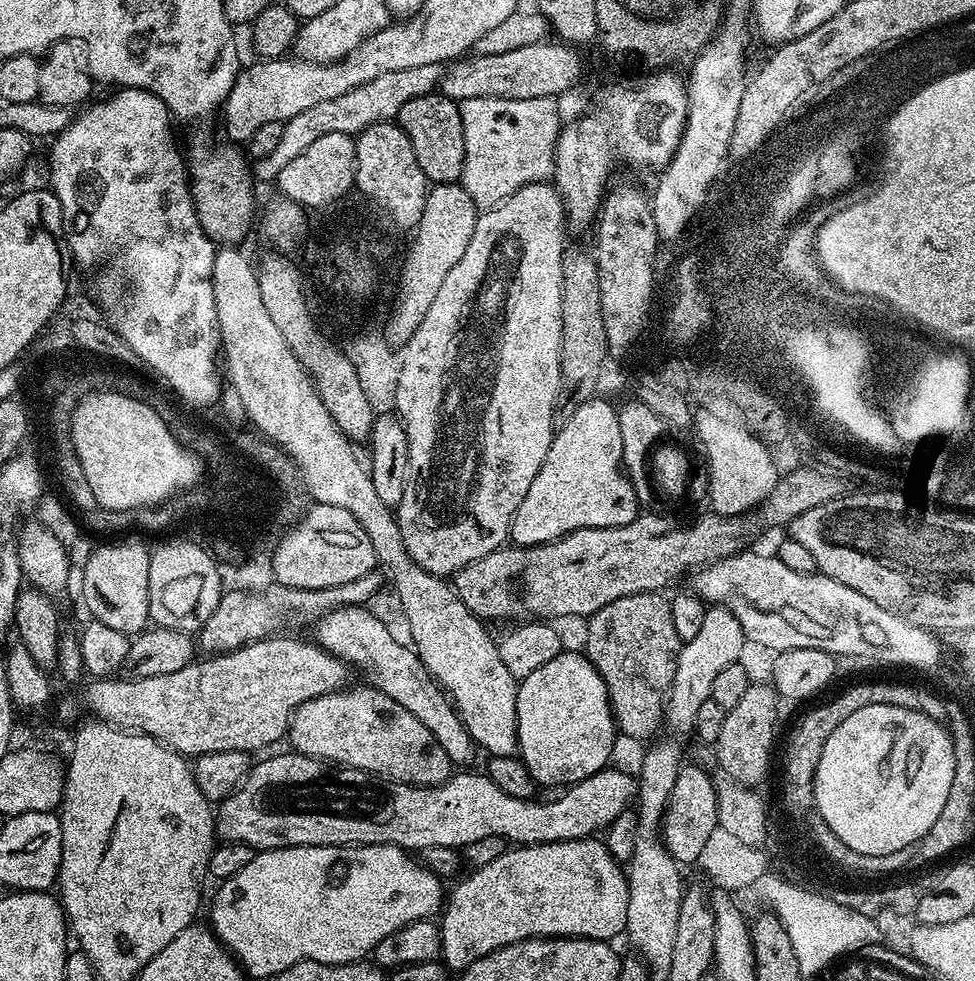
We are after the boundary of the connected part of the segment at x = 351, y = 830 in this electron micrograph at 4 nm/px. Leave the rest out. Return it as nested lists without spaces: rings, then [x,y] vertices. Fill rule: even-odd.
[[[287,750],[281,756],[272,756],[261,764],[253,763],[239,788],[225,800],[219,801],[216,834],[221,841],[242,842],[253,850],[266,848],[293,848],[294,846],[355,846],[357,844],[393,844],[405,850],[423,850],[430,846],[446,846],[457,850],[482,838],[500,836],[512,846],[549,844],[563,840],[586,840],[603,833],[637,799],[638,780],[628,772],[619,772],[609,766],[590,778],[571,785],[557,800],[543,804],[540,798],[523,800],[498,790],[486,774],[460,770],[449,776],[445,784],[421,788],[418,784],[399,784],[364,772],[361,768],[345,768],[331,762],[301,756]]]

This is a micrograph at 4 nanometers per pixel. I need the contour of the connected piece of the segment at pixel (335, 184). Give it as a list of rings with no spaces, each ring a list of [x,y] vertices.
[[[346,133],[325,134],[319,139],[315,139],[310,146],[306,146],[302,154],[293,158],[283,167],[282,172],[275,178],[275,187],[280,187],[279,192],[289,200],[303,204],[305,209],[320,210],[326,207],[326,201],[334,196],[340,196],[340,192],[351,193],[356,182],[356,140]]]

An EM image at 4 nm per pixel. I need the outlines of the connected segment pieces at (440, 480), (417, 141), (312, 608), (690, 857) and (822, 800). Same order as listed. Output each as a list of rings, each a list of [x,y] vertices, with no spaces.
[[[496,207],[481,211],[479,215],[477,215],[474,234],[470,237],[470,244],[466,247],[465,253],[463,253],[462,258],[451,267],[449,274],[443,279],[442,286],[439,287],[438,294],[434,297],[434,302],[431,303],[430,308],[426,311],[426,316],[423,318],[422,324],[418,326],[408,343],[402,346],[407,350],[408,355],[405,355],[402,374],[397,381],[397,386],[400,387],[400,408],[403,409],[403,414],[407,417],[408,432],[411,437],[411,445],[408,448],[410,478],[406,478],[406,494],[402,494],[402,502],[399,507],[394,510],[394,515],[400,527],[402,542],[410,554],[410,558],[414,558],[414,562],[416,562],[422,570],[433,572],[435,576],[451,577],[453,574],[459,572],[460,569],[465,568],[470,562],[474,562],[486,554],[505,547],[503,545],[504,540],[506,544],[512,531],[512,519],[514,518],[514,514],[518,510],[518,506],[522,506],[522,498],[526,498],[526,490],[530,490],[530,482],[534,482],[534,478],[538,474],[538,470],[542,466],[542,462],[546,458],[546,454],[552,445],[554,435],[552,423],[556,420],[556,399],[559,398],[560,394],[562,395],[559,348],[562,346],[563,254],[566,247],[566,241],[564,241],[566,220],[558,220],[558,224],[556,224],[554,218],[542,218],[542,220],[540,220],[540,234],[536,234],[536,242],[526,240],[526,236],[522,234],[522,222],[520,222],[520,220],[522,220],[522,212],[500,212]]]
[[[435,90],[406,102],[399,112],[398,123],[406,138],[410,138],[410,146],[414,146],[414,155],[418,157],[418,166],[422,166],[422,174],[426,174],[429,182],[454,184],[459,181],[466,158],[459,103]]]
[[[369,574],[356,578],[354,582],[346,582],[342,586],[318,590],[302,590],[275,582],[262,592],[253,589],[227,589],[221,595],[214,614],[207,619],[198,633],[199,647],[203,647],[208,654],[223,654],[241,648],[244,644],[267,639],[280,631],[292,630],[288,628],[313,625],[325,614],[347,604],[367,605],[368,599],[380,588],[381,577],[377,576]]]
[[[681,767],[678,782],[674,782],[672,800],[668,803],[668,811],[662,821],[664,845],[668,848],[677,864],[695,865],[720,819],[718,818],[718,802],[716,801],[716,785],[711,775],[707,776],[700,768]]]
[[[872,705],[855,711],[826,740],[813,780],[814,808],[852,851],[886,855],[910,847],[927,834],[946,805],[955,770],[954,746],[941,721],[902,706]]]

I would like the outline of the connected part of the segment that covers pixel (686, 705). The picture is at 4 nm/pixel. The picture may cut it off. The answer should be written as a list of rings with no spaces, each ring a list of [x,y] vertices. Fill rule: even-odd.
[[[723,606],[706,607],[706,619],[695,638],[683,641],[680,657],[674,670],[674,682],[668,691],[664,705],[664,724],[672,732],[684,736],[694,729],[694,718],[698,718],[698,709],[702,702],[712,699],[714,679],[726,666],[737,663],[746,649],[744,631],[738,626],[738,618],[730,614]]]

